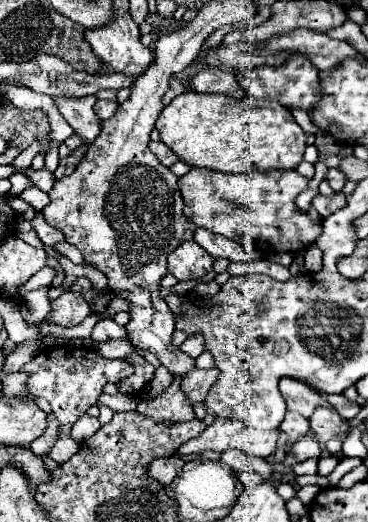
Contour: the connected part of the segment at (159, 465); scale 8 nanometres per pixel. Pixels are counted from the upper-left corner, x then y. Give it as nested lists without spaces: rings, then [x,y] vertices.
[[[166,457],[166,459],[156,459],[146,467],[148,477],[156,479],[162,485],[170,485],[170,481],[174,481],[174,477],[178,475],[178,471],[182,469],[182,459],[180,457]]]

